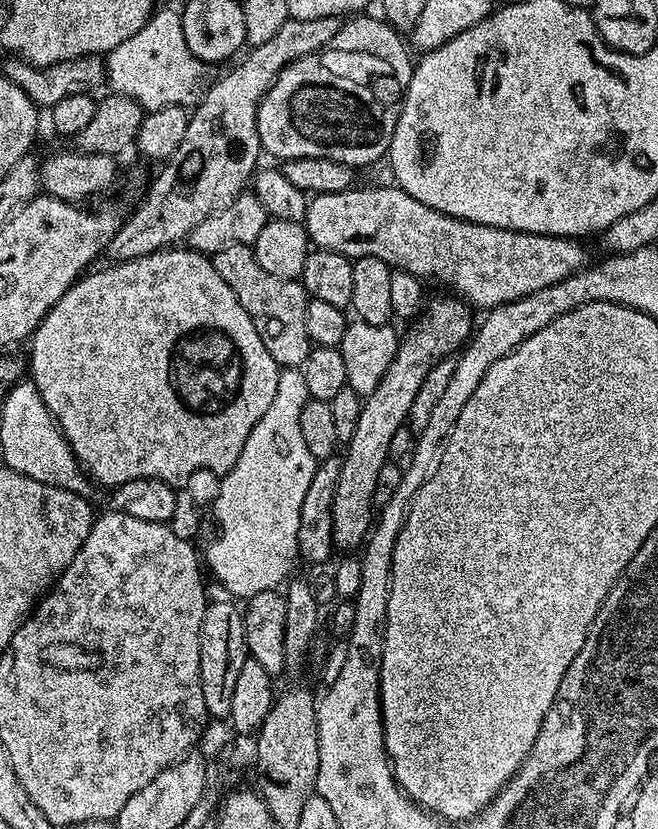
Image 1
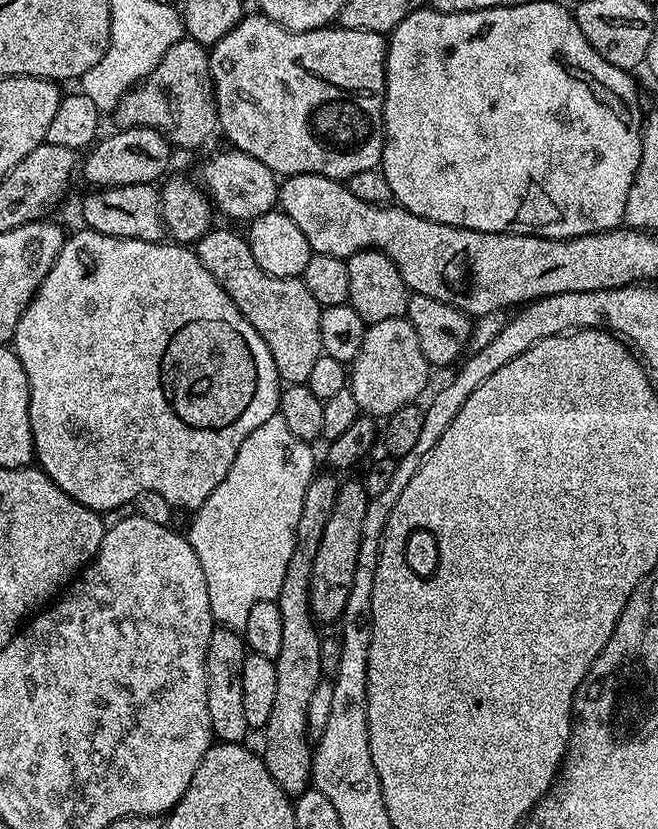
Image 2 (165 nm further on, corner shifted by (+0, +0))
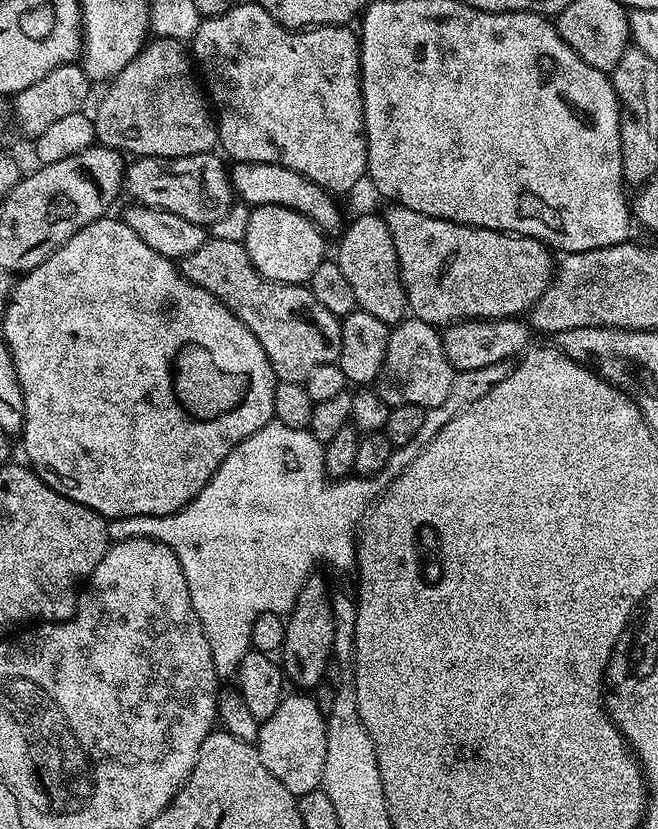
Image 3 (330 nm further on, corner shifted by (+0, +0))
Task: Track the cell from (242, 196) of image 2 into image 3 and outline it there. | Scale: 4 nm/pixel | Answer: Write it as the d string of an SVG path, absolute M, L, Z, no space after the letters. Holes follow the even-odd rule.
M203 152L182 158L170 158L169 160L163 160L160 156L142 156L133 159L127 165L122 188L125 193L129 192L132 195L131 199L135 203L145 204L158 210L166 210L170 214L178 214L182 218L187 218L189 222L198 222L205 226L211 226L218 222L231 210L234 203L229 169L226 164L224 168L223 162L212 152Z

